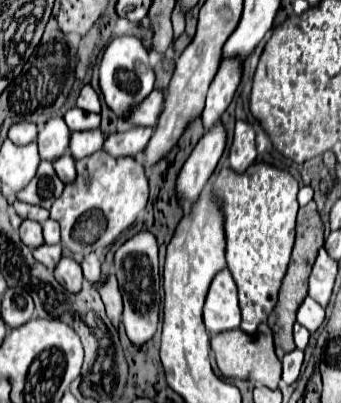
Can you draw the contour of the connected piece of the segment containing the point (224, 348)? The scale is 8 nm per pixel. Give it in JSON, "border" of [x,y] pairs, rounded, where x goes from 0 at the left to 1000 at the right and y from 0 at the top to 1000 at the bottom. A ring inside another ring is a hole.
{"border":[[[669,819],[622,839],[622,868],[633,883],[639,918],[663,938],[721,938],[727,913],[716,898],[716,859],[721,844],[733,844],[727,829],[710,819]]]}

